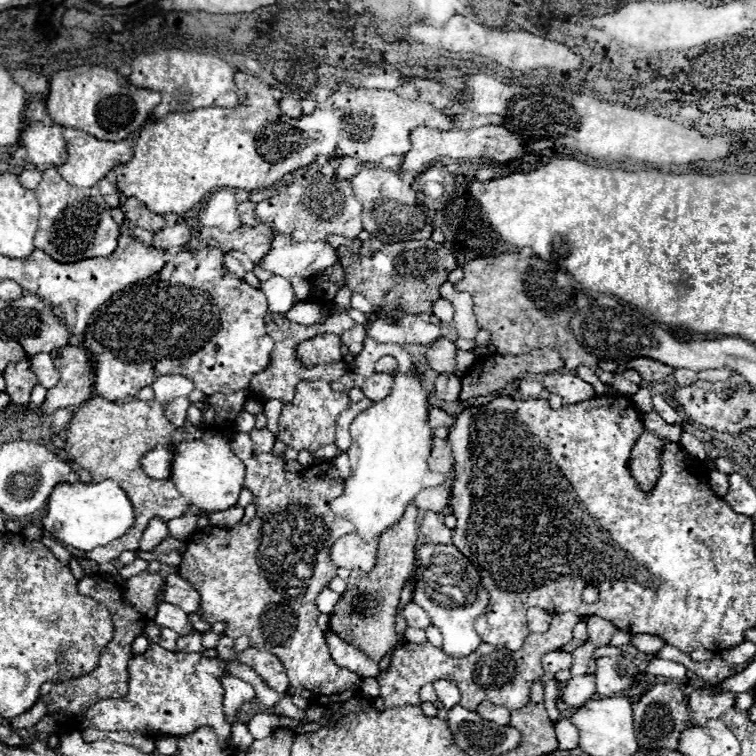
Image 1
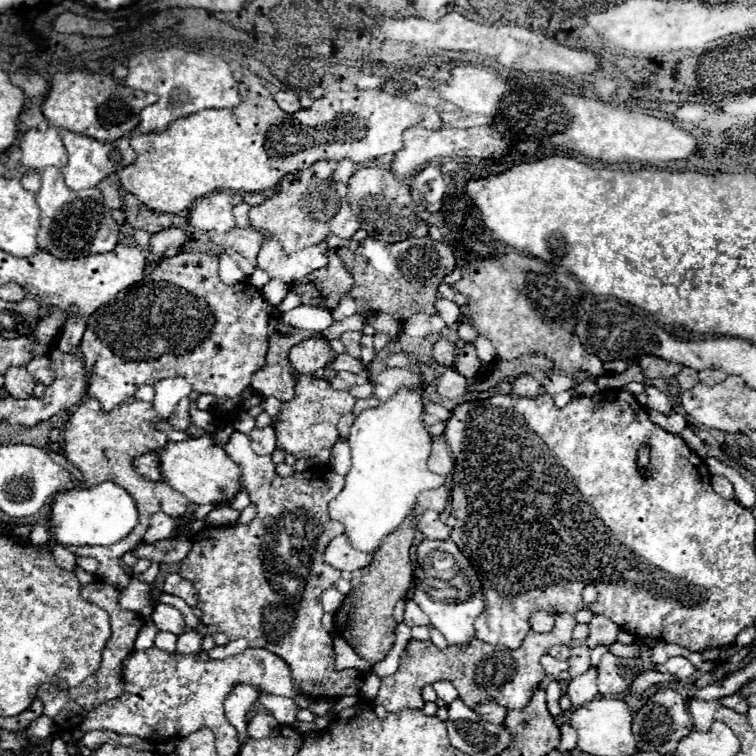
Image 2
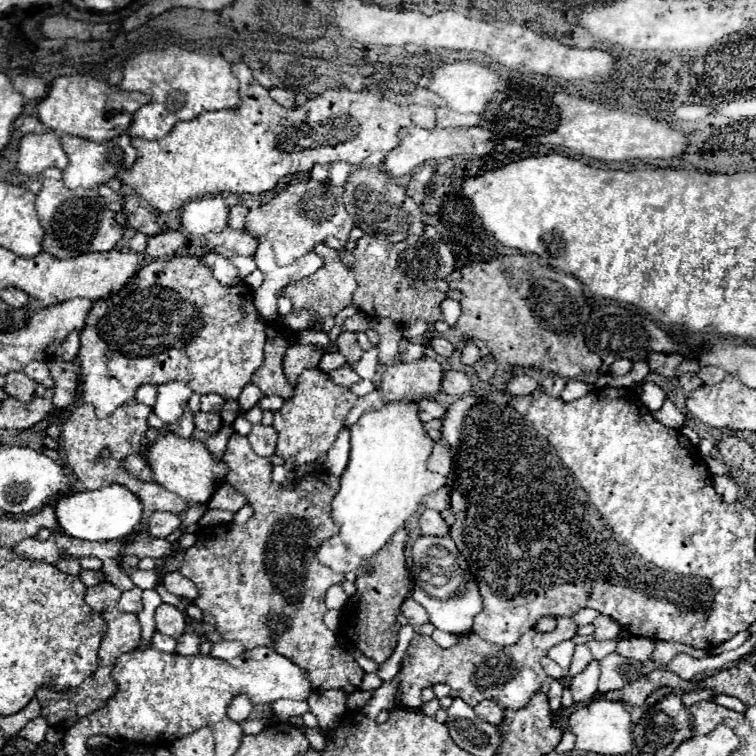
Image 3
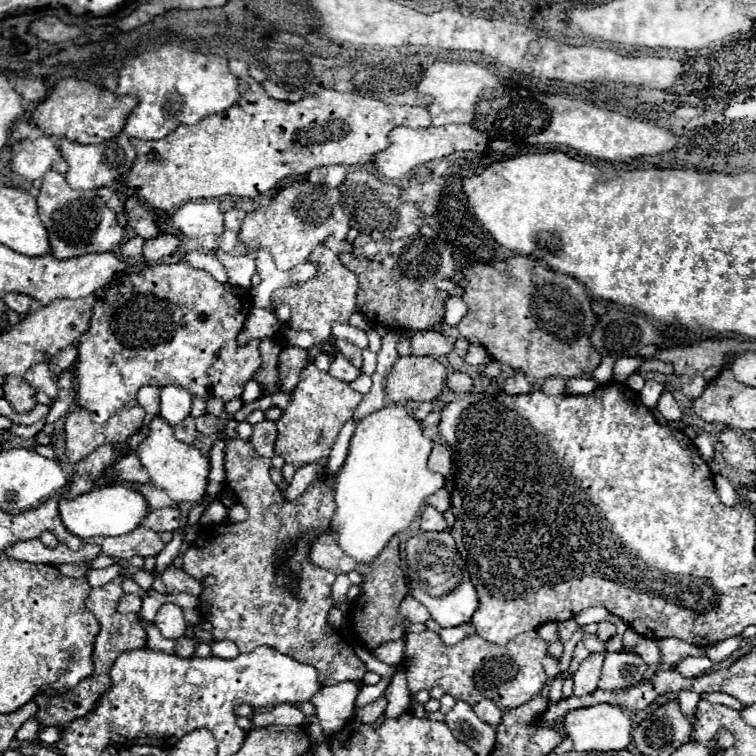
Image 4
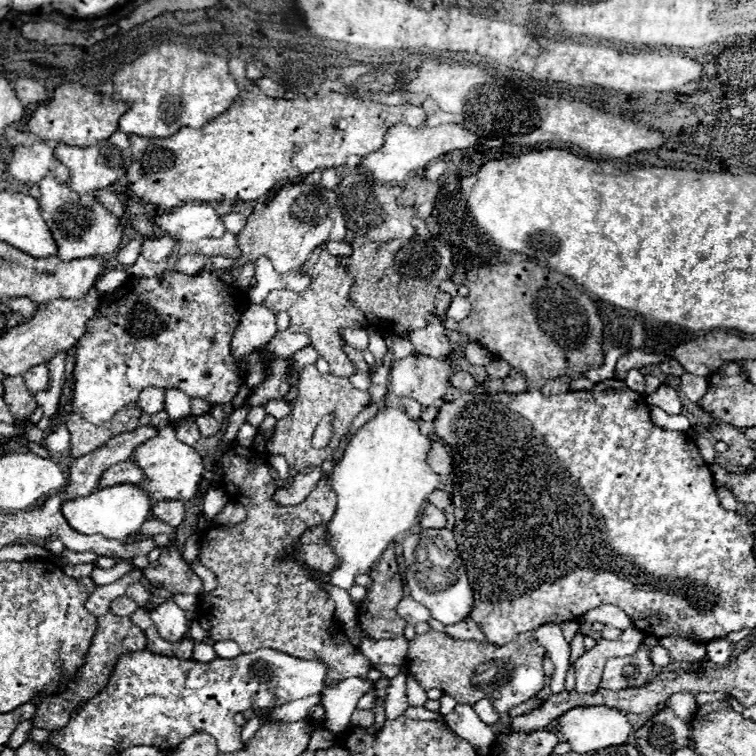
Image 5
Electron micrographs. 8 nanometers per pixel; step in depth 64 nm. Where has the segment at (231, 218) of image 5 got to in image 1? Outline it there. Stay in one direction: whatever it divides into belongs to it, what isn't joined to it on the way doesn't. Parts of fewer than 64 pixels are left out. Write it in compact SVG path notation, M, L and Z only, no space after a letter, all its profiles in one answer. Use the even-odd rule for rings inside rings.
M240 202L238 204L238 216L240 216L240 220L242 220L242 224L248 224L248 226L254 226L254 224L258 224L258 220L254 218L254 202Z

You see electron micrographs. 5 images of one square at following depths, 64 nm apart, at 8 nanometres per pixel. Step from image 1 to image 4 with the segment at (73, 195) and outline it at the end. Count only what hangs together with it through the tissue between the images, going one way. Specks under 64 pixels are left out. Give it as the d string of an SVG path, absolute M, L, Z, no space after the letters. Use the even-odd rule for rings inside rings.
M50 170L42 178L42 186L36 202L38 202L40 218L48 230L52 254L56 258L76 258L84 254L118 252L120 242L124 238L124 230L118 224L116 214L110 212L110 208L106 208L106 204L96 194L72 190L66 184L64 176Z

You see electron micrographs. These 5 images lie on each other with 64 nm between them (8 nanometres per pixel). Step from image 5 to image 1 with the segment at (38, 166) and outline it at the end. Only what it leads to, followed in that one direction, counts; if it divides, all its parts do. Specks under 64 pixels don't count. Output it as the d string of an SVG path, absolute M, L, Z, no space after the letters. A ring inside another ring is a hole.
M32 124L20 134L20 144L26 148L26 162L34 166L64 164L68 160L62 126Z

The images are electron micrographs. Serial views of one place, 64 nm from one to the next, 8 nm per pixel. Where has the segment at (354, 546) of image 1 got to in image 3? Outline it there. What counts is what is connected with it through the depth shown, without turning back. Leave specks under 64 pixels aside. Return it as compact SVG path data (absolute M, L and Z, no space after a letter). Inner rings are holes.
M332 536L330 540L324 540L322 546L318 548L316 552L316 558L326 564L328 568L332 568L334 572L342 572L342 574L348 574L348 572L354 572L362 558L352 554L340 540L340 536Z

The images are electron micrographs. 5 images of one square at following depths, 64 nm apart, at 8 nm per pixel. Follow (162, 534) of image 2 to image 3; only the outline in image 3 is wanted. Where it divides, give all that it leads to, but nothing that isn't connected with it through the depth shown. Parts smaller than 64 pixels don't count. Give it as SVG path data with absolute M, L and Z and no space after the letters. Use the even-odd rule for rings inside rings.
M154 512L146 524L148 532L156 538L166 538L174 530L178 530L178 526L180 526L180 518L172 512Z

